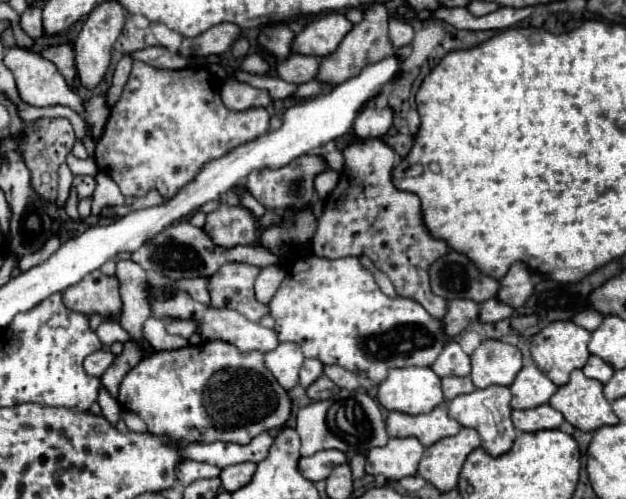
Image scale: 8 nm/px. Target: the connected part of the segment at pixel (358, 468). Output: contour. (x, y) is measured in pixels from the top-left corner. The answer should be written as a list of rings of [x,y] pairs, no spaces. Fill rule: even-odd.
[[[354,455],[350,459],[350,467],[352,467],[352,479],[362,479],[364,477],[364,455]]]

